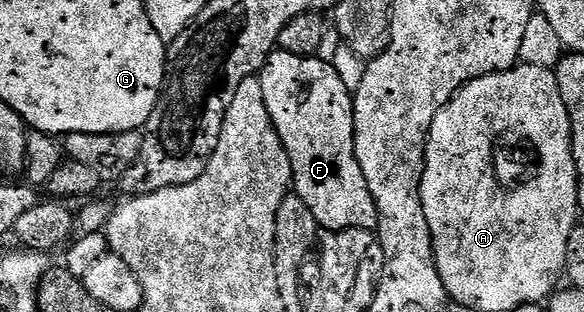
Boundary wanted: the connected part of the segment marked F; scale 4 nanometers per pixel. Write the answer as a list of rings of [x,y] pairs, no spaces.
[[[274,49],[270,53],[269,59],[265,62],[265,68],[259,72],[259,78],[263,85],[263,101],[267,101],[267,109],[273,118],[275,129],[279,133],[279,137],[283,141],[283,145],[287,149],[287,153],[291,157],[291,165],[293,166],[293,187],[295,194],[303,197],[303,201],[307,201],[307,209],[311,209],[311,213],[315,213],[315,221],[318,228],[326,231],[346,231],[347,229],[363,229],[364,231],[376,232],[377,222],[379,221],[379,213],[375,205],[375,197],[371,197],[371,189],[367,185],[367,177],[363,177],[363,169],[357,160],[355,153],[355,133],[353,132],[353,95],[343,85],[343,81],[339,79],[339,73],[328,62],[325,63],[321,57],[310,57],[307,55],[292,55],[280,49]]]

